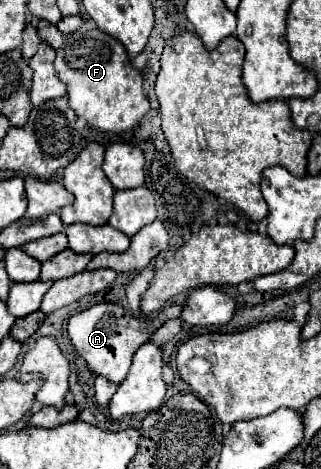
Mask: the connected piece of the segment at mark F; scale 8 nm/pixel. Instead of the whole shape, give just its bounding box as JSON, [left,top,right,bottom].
[54,19,150,133]

